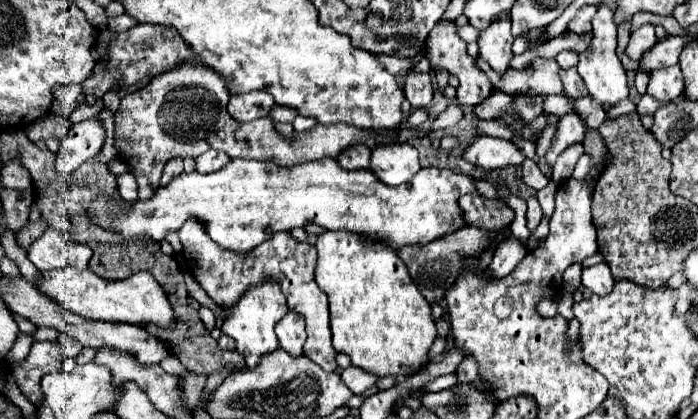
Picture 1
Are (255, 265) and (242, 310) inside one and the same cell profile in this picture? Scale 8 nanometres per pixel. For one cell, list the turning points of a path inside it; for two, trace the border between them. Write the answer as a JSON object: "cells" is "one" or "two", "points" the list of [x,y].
{"cells":"two","points":[[226,309],[228,306],[235,304],[235,301],[238,301],[239,297],[248,288],[261,284],[267,279],[276,280],[287,300]]}

